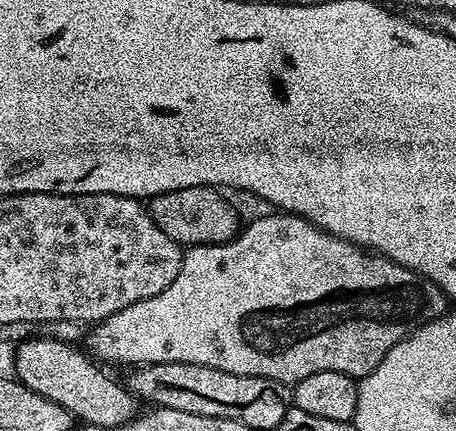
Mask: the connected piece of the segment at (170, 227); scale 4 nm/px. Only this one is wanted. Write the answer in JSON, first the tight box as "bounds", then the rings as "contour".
{"bounds":[147,186,242,246],"contour":[[[190,186],[186,190],[170,190],[166,194],[158,194],[147,201],[148,213],[154,218],[158,230],[166,234],[175,244],[195,246],[198,244],[225,244],[227,240],[235,240],[242,228],[242,219],[230,201],[224,200],[223,191],[206,186]]]}

